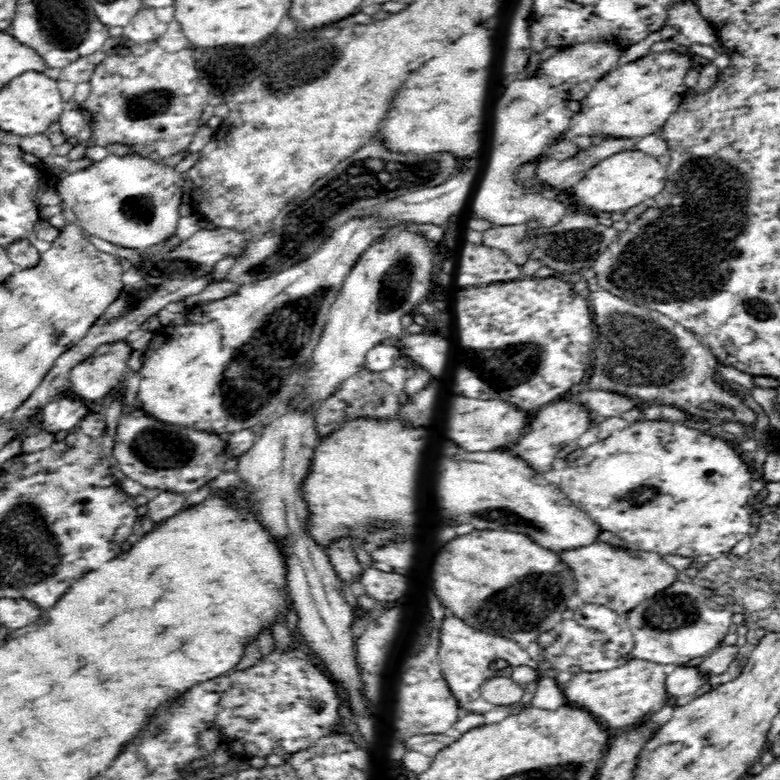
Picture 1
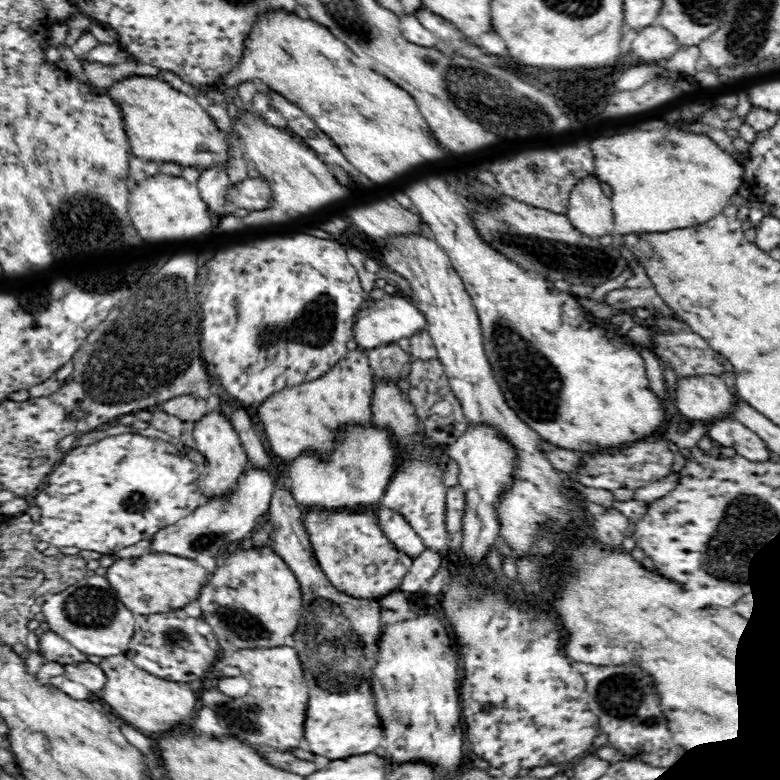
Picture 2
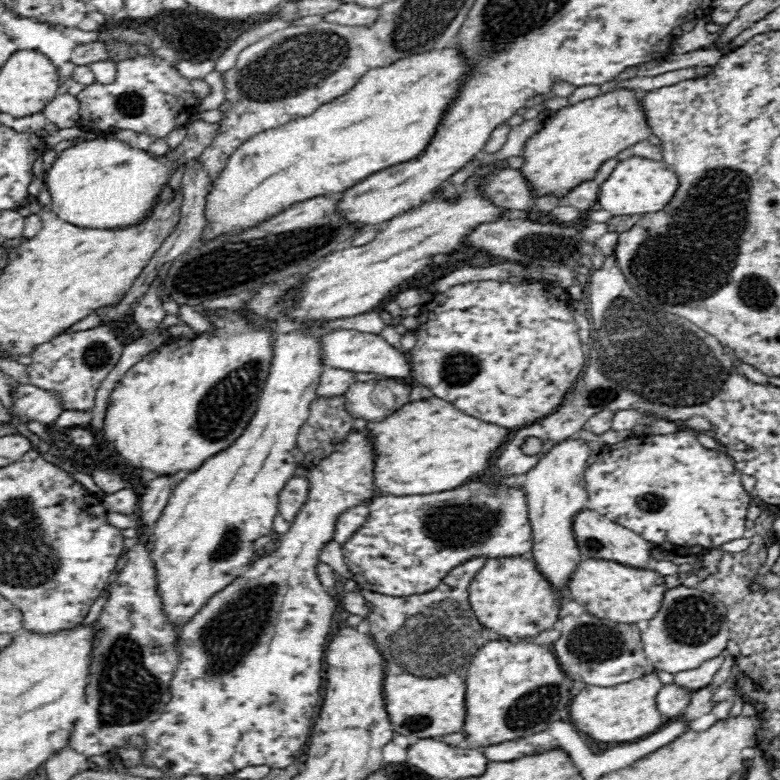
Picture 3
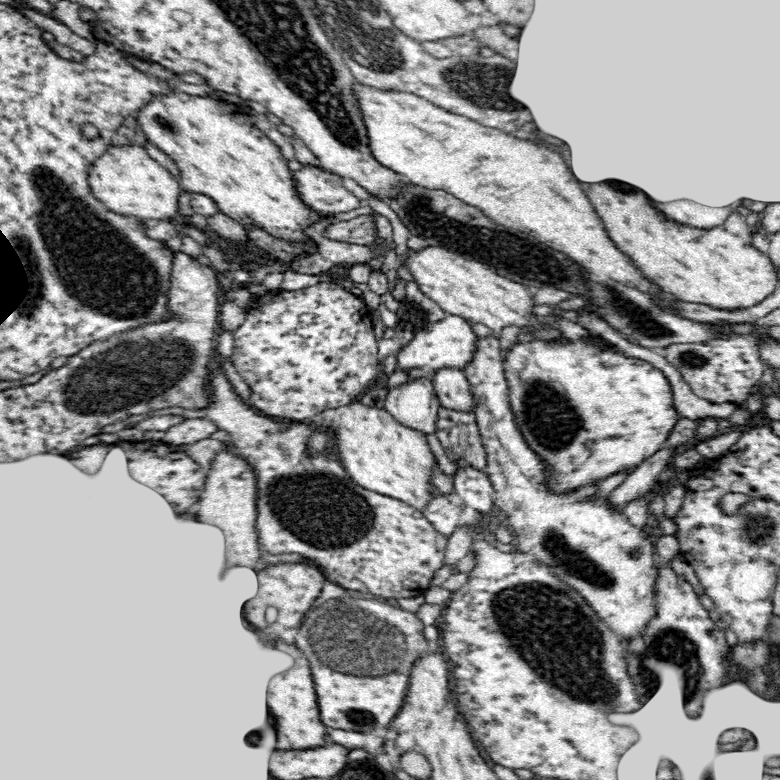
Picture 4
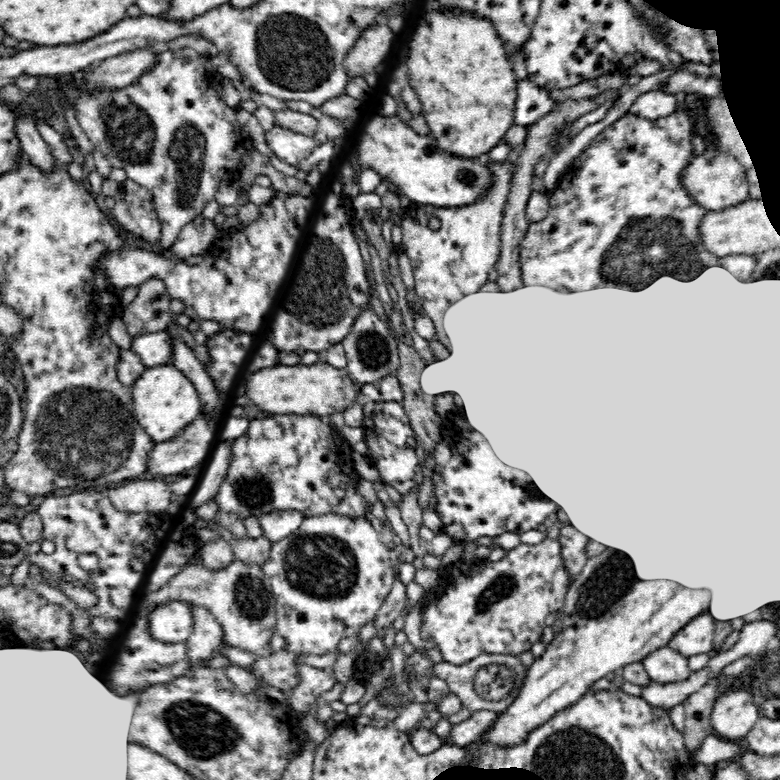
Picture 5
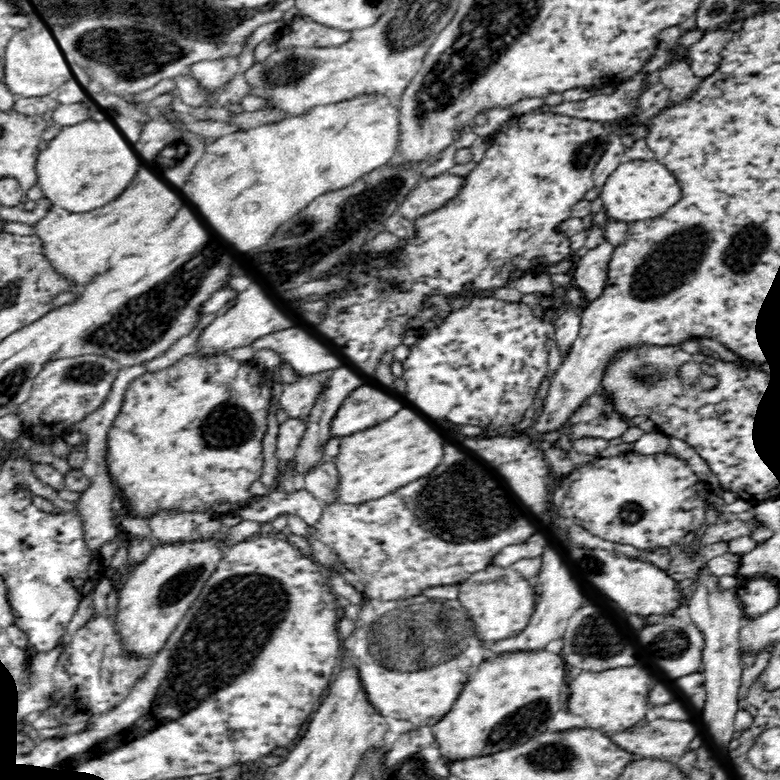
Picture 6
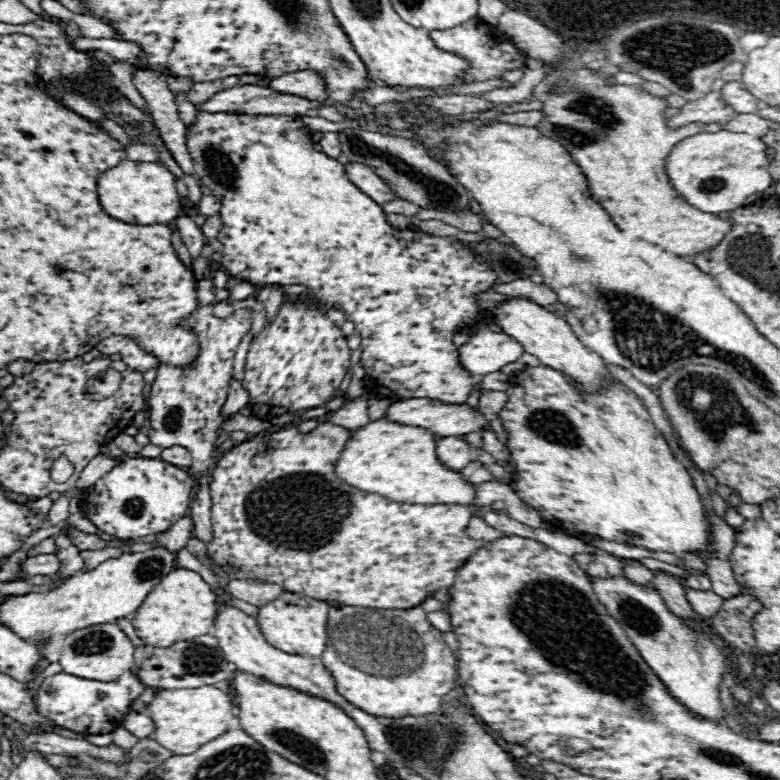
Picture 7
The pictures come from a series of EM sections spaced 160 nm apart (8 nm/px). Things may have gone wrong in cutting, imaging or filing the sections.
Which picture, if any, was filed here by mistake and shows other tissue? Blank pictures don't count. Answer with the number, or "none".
5

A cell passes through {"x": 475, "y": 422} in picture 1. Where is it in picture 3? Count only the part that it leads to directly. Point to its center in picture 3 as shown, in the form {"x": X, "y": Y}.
{"x": 428, "y": 447}

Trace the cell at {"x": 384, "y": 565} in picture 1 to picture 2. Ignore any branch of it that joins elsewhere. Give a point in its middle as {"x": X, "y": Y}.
{"x": 399, "y": 535}

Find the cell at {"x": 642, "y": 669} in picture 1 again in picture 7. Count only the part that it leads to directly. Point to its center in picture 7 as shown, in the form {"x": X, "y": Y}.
{"x": 184, "y": 718}

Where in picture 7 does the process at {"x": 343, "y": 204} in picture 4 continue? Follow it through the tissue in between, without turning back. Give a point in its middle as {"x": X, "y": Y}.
{"x": 366, "y": 181}

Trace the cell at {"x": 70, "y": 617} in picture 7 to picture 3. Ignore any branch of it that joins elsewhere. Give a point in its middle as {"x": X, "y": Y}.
{"x": 598, "y": 538}

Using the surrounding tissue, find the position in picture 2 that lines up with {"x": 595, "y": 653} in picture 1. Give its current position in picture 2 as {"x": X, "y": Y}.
{"x": 159, "y": 651}

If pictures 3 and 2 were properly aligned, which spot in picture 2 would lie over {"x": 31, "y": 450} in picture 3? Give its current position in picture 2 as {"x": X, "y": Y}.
{"x": 737, "y": 458}

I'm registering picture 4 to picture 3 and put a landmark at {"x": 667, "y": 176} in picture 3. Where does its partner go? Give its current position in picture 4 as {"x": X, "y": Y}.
{"x": 103, "y": 168}

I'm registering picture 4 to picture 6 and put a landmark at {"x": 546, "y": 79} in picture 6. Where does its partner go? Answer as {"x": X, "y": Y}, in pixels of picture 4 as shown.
{"x": 218, "y": 67}

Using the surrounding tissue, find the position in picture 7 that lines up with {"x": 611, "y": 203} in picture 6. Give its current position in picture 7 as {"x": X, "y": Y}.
{"x": 178, "y": 205}

